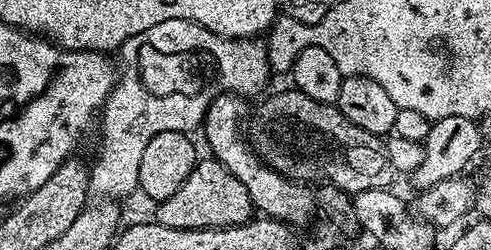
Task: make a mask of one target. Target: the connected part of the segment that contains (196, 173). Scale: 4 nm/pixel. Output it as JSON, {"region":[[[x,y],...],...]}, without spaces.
{"region":[[[205,156],[197,161],[191,176],[183,180],[183,185],[175,193],[167,196],[167,200],[156,203],[155,221],[167,228],[222,230],[250,221],[254,214],[253,201],[247,188],[243,188],[243,180],[239,180],[239,176],[231,173],[216,158]]]}

